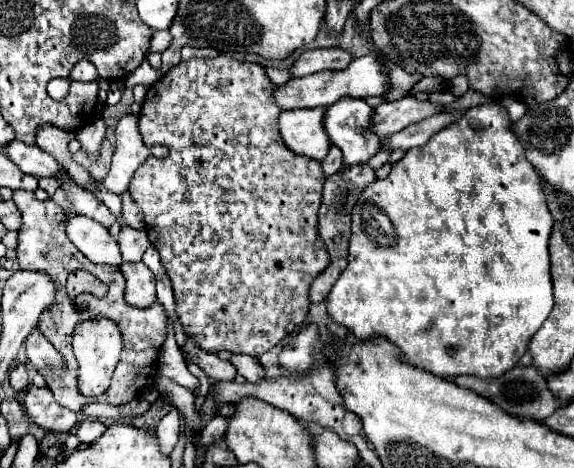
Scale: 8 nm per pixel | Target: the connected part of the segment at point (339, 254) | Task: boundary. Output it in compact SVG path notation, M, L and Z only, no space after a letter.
M354 165L354 167L348 167L340 173L334 173L330 177L326 177L326 183L324 183L324 197L322 197L322 205L320 205L320 213L318 213L318 233L320 237L324 239L326 247L328 247L328 253L330 253L330 265L326 267L326 271L322 271L314 283L312 283L312 289L310 289L310 301L312 303L320 303L328 297L330 293L330 287L334 287L336 279L340 277L340 273L348 267L348 241L350 241L350 215L352 215L352 207L354 203L358 201L360 193L376 181L376 173L370 165Z

